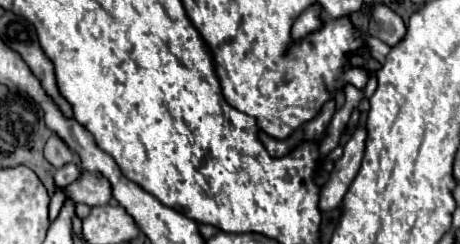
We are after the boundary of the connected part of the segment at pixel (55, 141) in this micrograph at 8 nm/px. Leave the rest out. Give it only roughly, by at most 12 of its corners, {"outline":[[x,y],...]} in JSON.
{"outline":[[56,135],[46,141],[44,157],[56,169],[74,161],[74,153]]}

